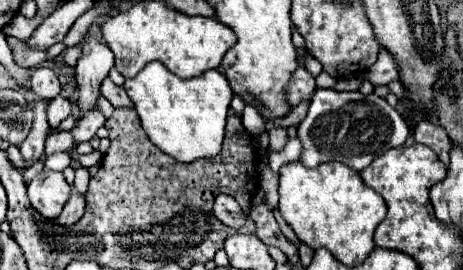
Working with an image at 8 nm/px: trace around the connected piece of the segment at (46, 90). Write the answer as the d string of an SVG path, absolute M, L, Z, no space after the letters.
M38 66L32 68L32 90L40 98L56 98L60 94L60 82L52 68Z

